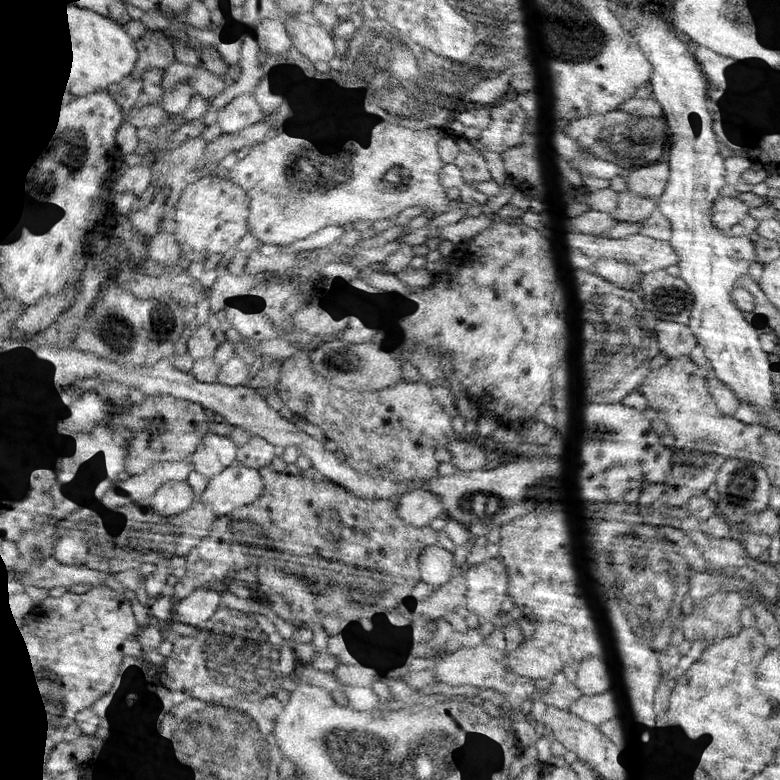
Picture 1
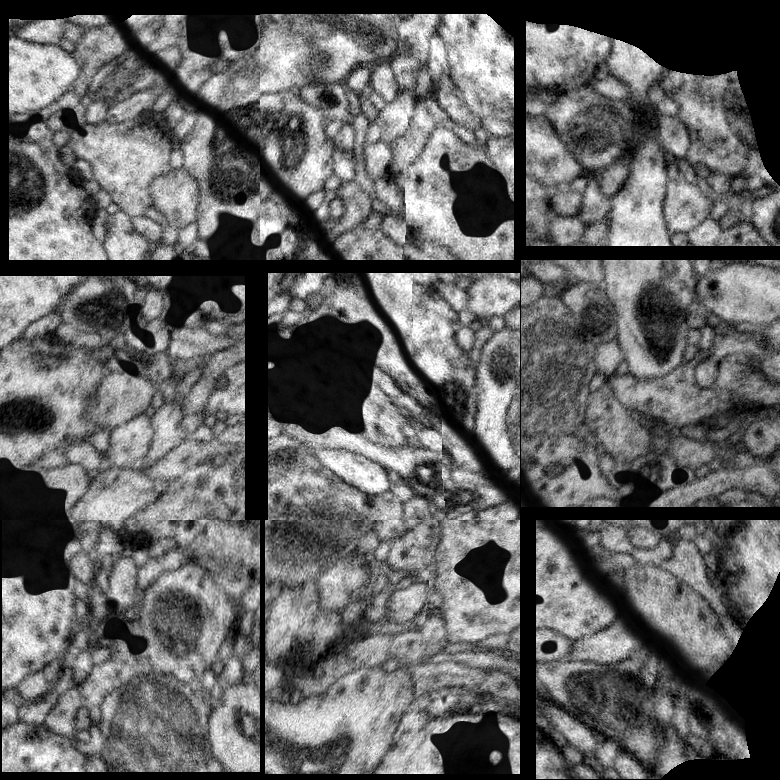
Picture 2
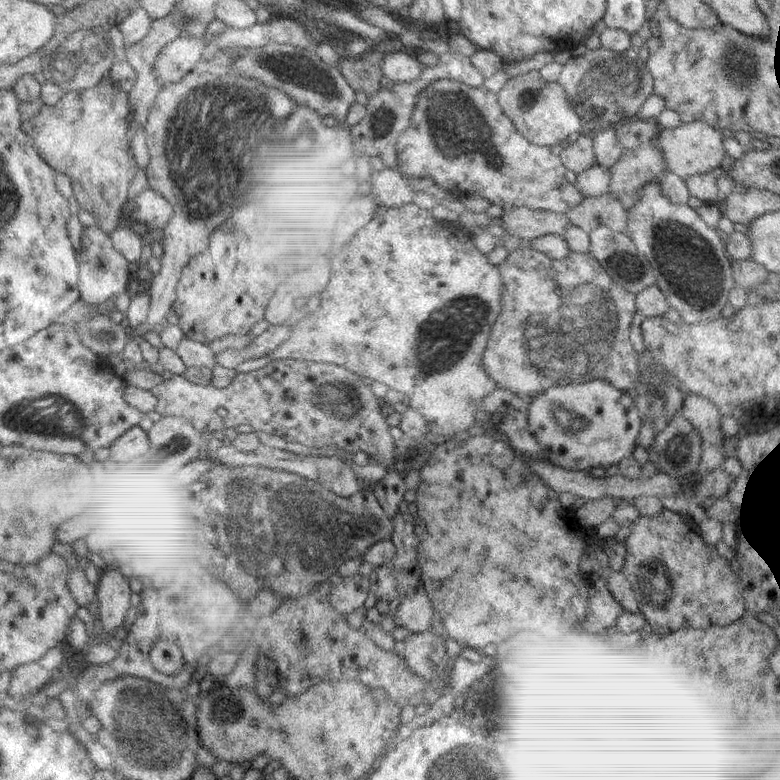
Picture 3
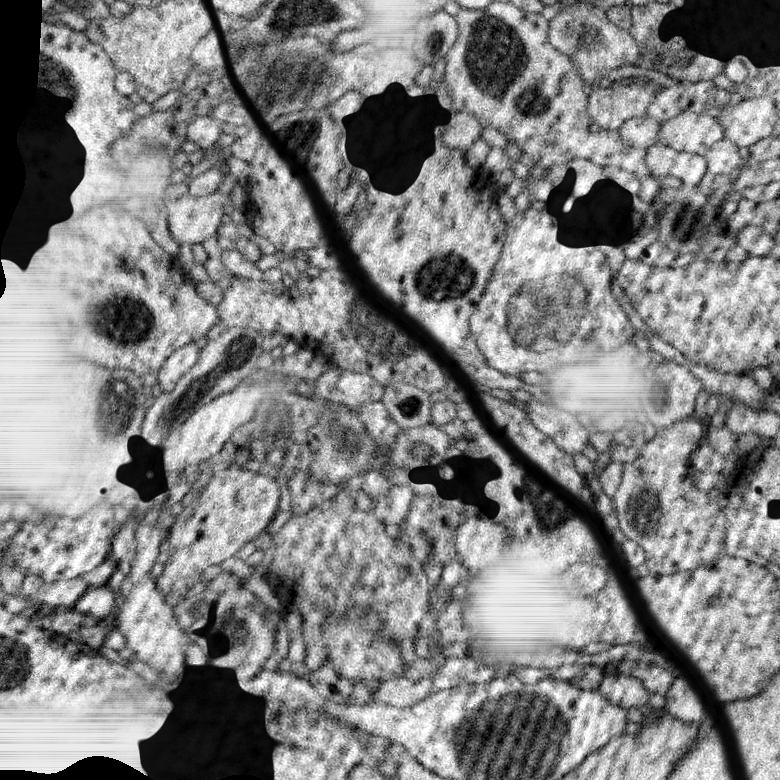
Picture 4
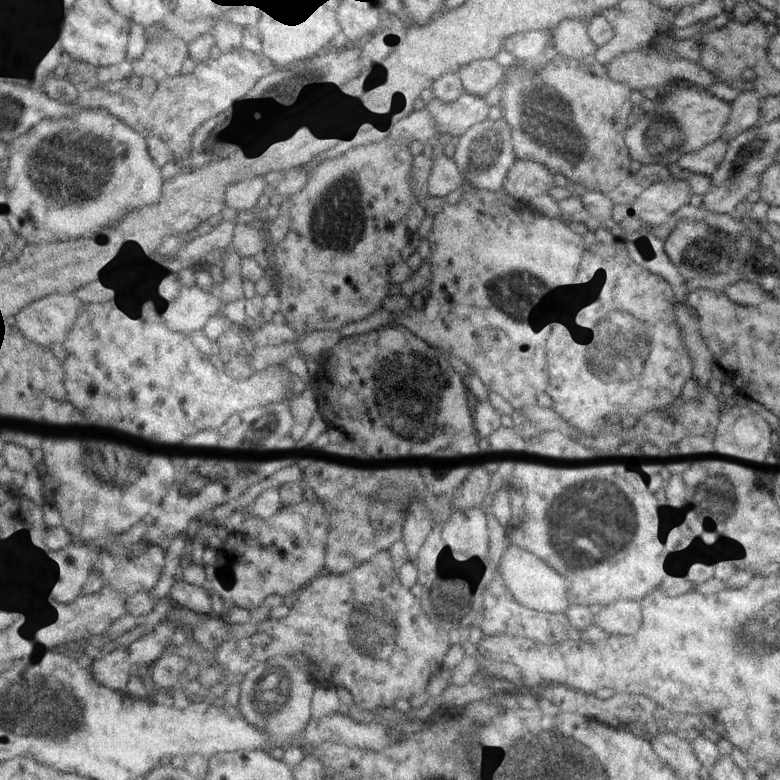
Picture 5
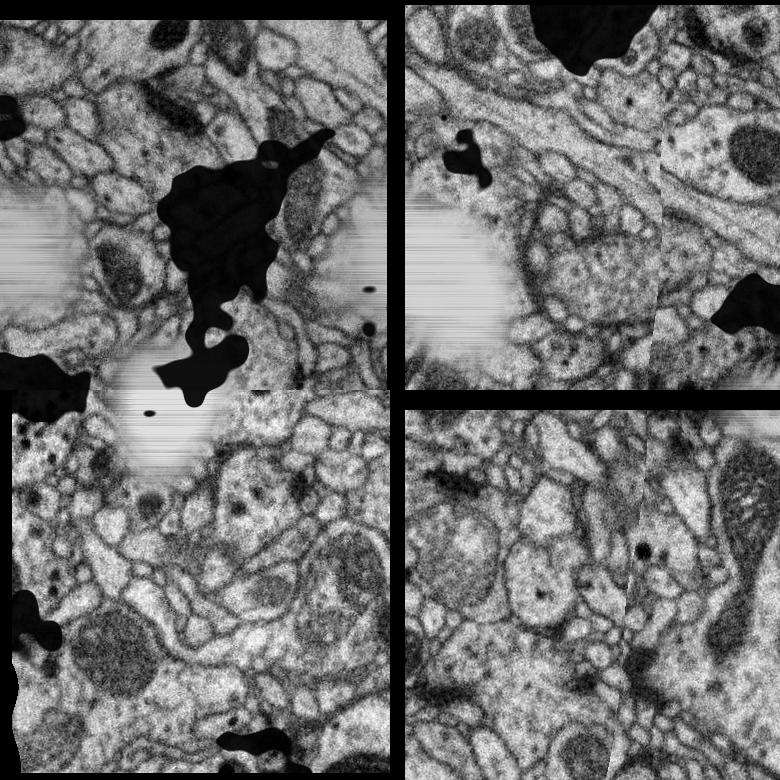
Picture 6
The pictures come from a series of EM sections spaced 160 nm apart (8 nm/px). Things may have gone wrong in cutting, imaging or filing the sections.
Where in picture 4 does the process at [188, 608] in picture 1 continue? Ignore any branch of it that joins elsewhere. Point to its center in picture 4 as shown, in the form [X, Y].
[147, 623]

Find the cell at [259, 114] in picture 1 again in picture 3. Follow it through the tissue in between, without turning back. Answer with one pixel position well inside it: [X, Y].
[174, 62]

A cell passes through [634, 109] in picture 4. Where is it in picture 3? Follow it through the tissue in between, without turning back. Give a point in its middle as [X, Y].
[580, 155]

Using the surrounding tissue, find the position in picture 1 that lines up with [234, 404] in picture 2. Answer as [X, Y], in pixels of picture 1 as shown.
[306, 436]

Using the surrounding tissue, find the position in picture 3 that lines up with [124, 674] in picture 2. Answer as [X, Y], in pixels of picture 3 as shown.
[113, 673]

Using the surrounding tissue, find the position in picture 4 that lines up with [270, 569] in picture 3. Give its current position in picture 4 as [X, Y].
[305, 476]

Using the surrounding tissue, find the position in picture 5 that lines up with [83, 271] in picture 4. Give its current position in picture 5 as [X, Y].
[100, 352]

